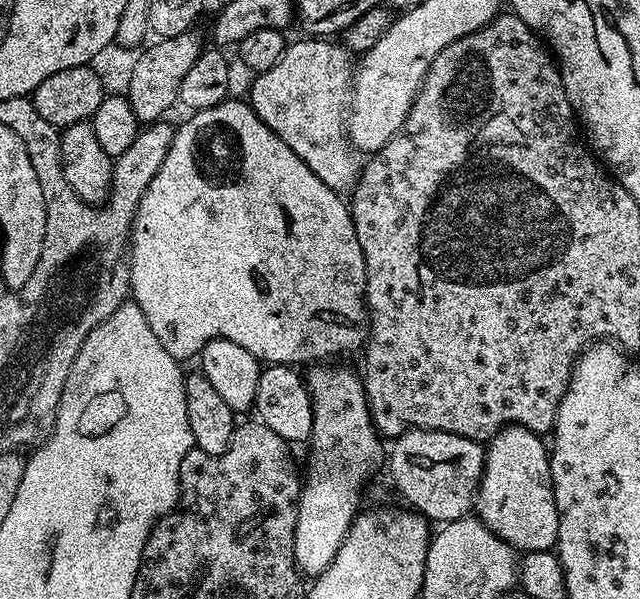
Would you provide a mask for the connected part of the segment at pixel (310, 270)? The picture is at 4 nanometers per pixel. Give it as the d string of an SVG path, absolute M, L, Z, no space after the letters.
M227 99L216 107L194 111L183 125L175 128L168 155L164 155L160 171L156 171L152 183L148 183L148 191L144 191L134 215L134 224L130 227L129 296L133 304L140 307L144 319L148 319L148 327L152 327L152 335L160 339L164 351L180 363L185 362L185 357L197 358L202 348L217 337L237 343L239 347L244 347L244 351L252 351L259 363L272 365L306 367L311 363L341 358L338 357L341 353L354 353L357 349L359 352L368 340L366 268L364 251L360 247L360 239L356 239L356 227L350 218L350 206L336 190L328 188L313 173L308 163L304 163L304 159L300 159L300 155L296 155L296 151L292 151L280 135L273 133L258 118L252 106L245 100L234 100Z

